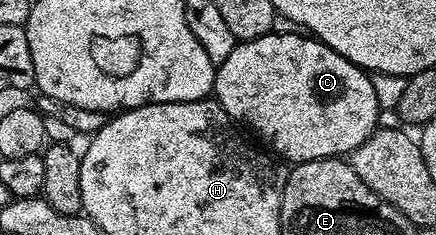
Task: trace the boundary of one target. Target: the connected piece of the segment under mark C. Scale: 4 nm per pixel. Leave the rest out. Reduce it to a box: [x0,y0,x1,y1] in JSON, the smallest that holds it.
[213,32,379,164]

